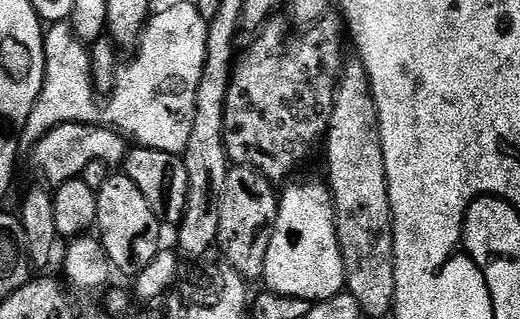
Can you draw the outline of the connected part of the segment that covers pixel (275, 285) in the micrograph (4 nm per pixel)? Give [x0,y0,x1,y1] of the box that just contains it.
[263,181,345,303]

